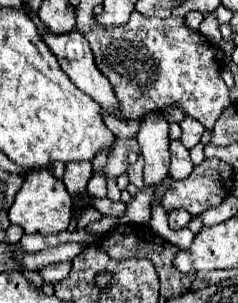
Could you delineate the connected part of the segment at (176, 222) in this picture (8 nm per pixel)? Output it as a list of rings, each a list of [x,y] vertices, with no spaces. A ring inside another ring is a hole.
[[[176,209],[176,211],[170,211],[170,213],[168,213],[168,223],[170,223],[170,227],[172,227],[174,231],[186,227],[190,219],[192,219],[192,215],[184,213],[184,209]]]

